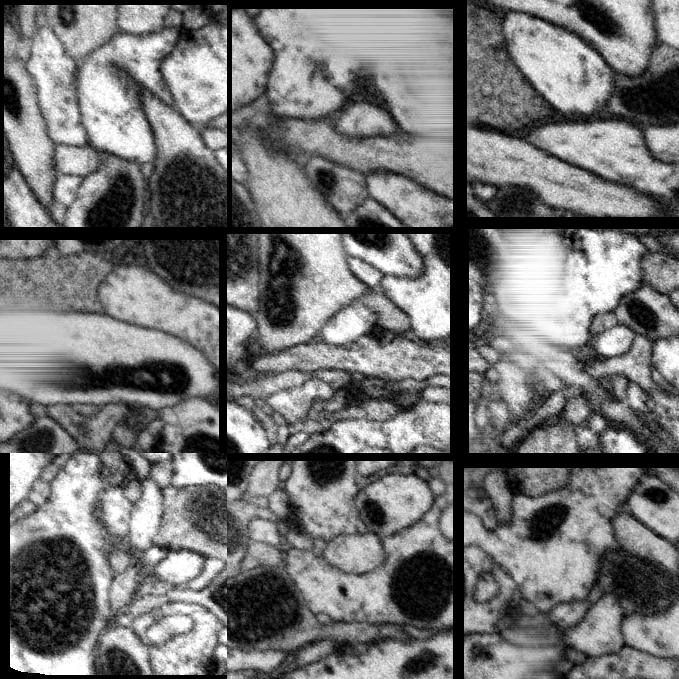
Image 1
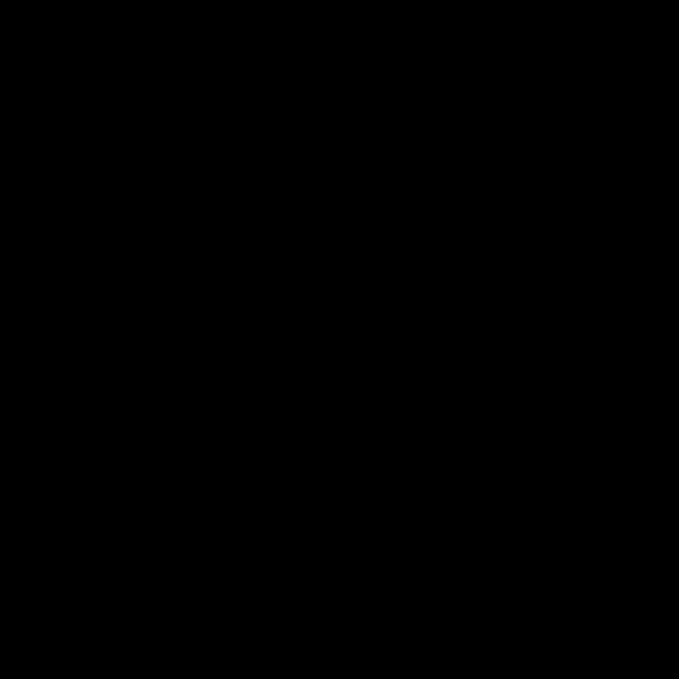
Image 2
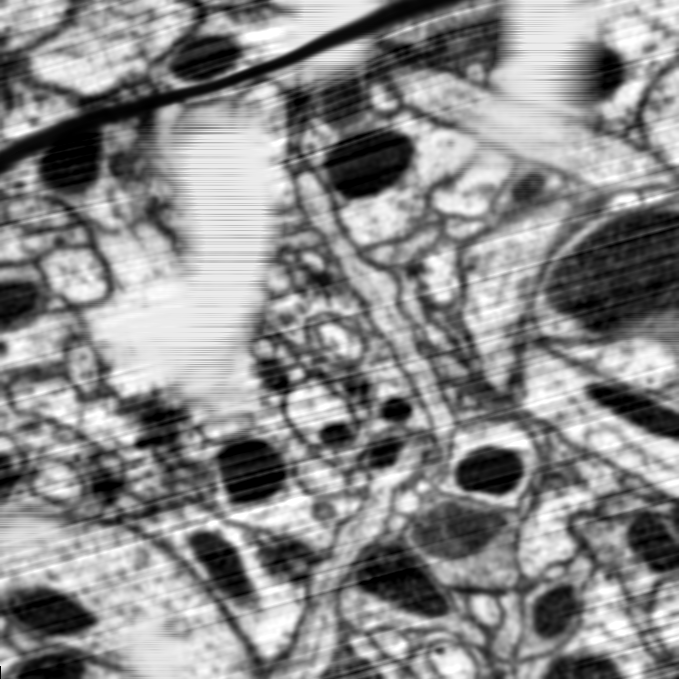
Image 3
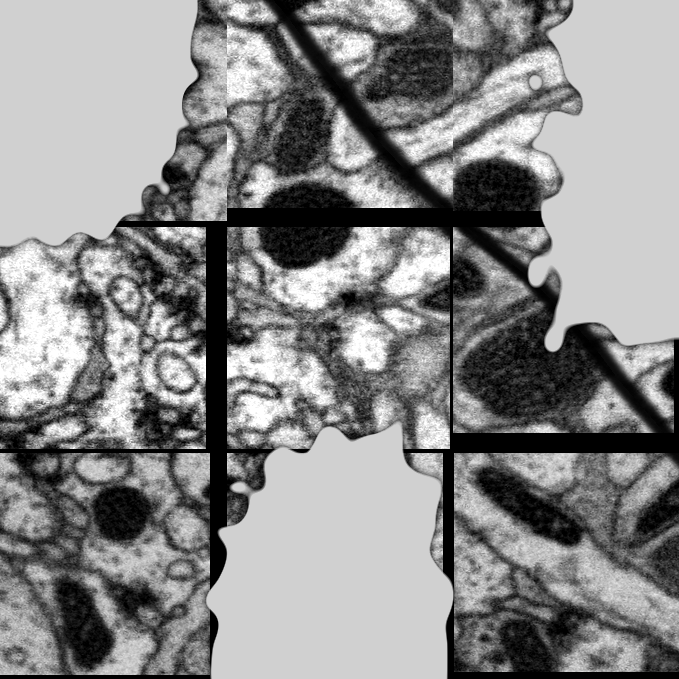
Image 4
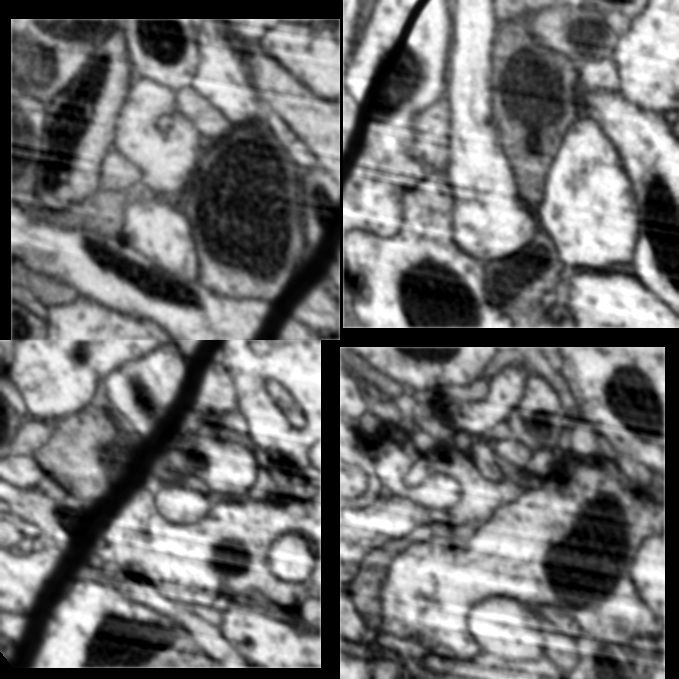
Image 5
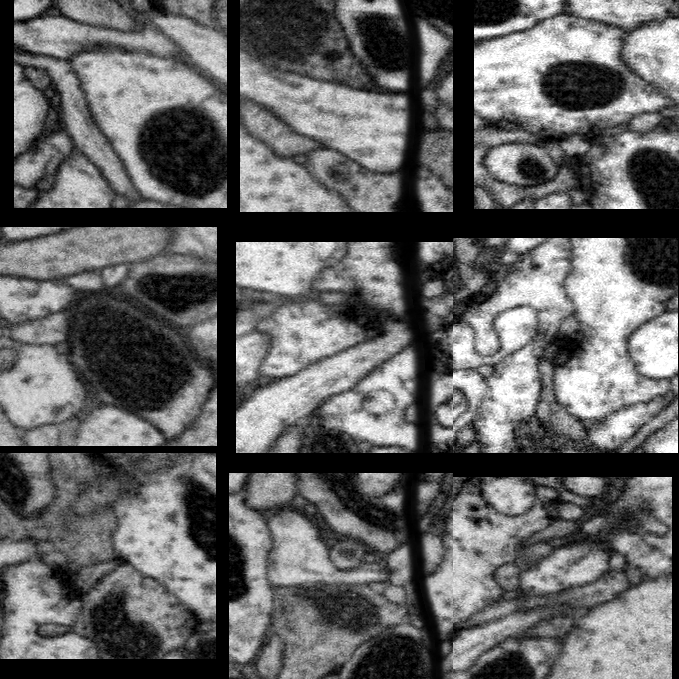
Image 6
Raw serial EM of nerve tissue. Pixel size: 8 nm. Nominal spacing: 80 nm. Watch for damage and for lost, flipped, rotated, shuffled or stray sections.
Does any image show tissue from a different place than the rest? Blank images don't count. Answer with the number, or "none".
none

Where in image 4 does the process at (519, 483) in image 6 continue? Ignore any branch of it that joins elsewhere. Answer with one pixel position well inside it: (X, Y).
(97, 466)

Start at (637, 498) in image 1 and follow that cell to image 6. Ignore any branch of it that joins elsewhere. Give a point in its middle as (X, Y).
(672, 345)

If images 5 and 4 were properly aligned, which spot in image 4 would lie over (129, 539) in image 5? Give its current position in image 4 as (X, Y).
(175, 588)

